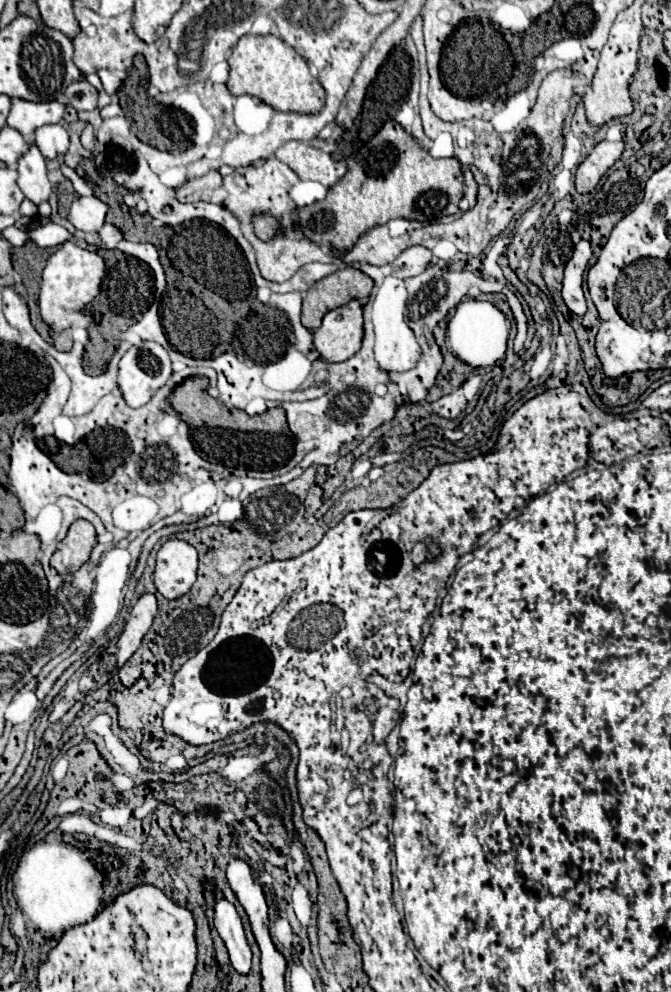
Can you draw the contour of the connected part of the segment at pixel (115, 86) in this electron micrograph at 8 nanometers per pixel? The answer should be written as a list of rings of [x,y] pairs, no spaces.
[[[99,70],[97,74],[99,74],[99,78],[101,78],[101,82],[103,82],[103,88],[105,88],[107,94],[113,96],[113,94],[119,92],[119,88],[121,88],[121,80],[119,80],[117,76],[113,76],[109,70]]]

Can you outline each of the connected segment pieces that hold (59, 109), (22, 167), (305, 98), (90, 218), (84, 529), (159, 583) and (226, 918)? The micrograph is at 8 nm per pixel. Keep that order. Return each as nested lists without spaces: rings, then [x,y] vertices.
[[[11,100],[11,112],[7,124],[23,136],[33,138],[35,130],[45,124],[59,124],[65,114],[65,104],[61,102],[27,102],[27,100]]]
[[[31,146],[31,150],[21,156],[21,160],[17,164],[17,172],[19,172],[17,184],[23,190],[27,200],[31,200],[35,206],[39,206],[41,202],[51,198],[53,188],[47,178],[45,158],[37,146]]]
[[[245,34],[231,52],[229,58],[229,80],[227,88],[231,94],[251,94],[271,104],[275,110],[289,110],[301,114],[315,114],[325,106],[325,90],[321,82],[311,76],[309,66],[303,56],[295,52],[293,46],[285,44],[275,36],[255,36]]]
[[[75,200],[69,210],[69,222],[83,232],[99,232],[105,222],[107,204],[101,200]]]
[[[75,520],[65,536],[65,540],[59,544],[51,558],[51,566],[59,574],[71,574],[77,572],[87,560],[97,544],[95,540],[95,528],[87,520]]]
[[[167,540],[157,552],[155,586],[167,600],[181,598],[195,582],[197,550],[183,540]]]
[[[207,878],[201,880],[201,886],[205,892],[209,892],[215,898],[215,930],[219,932],[219,936],[223,938],[229,956],[231,956],[231,964],[237,972],[247,974],[251,970],[251,950],[245,938],[245,930],[241,926],[241,918],[235,912],[235,906],[229,904],[225,900],[225,896],[221,894],[221,890]]]

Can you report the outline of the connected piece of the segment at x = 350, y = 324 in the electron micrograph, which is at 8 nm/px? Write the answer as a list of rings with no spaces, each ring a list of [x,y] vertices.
[[[353,298],[349,304],[335,308],[325,314],[321,328],[313,332],[313,346],[327,362],[343,362],[351,358],[355,352],[359,352],[363,340],[363,306],[357,298]]]

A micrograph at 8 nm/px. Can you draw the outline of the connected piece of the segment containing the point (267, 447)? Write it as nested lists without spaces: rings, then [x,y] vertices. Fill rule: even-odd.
[[[205,376],[187,378],[169,398],[173,410],[189,424],[191,442],[201,458],[211,464],[247,470],[277,470],[293,458],[295,436],[287,426],[283,408],[271,408],[259,416],[247,416],[243,410],[231,412],[205,392],[207,386],[209,380]]]

